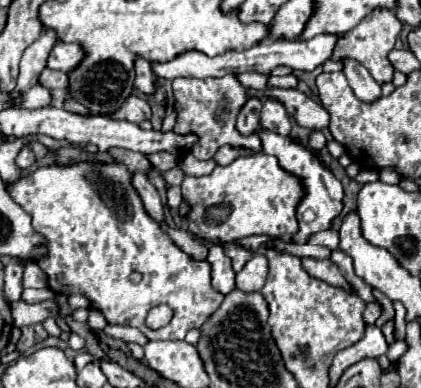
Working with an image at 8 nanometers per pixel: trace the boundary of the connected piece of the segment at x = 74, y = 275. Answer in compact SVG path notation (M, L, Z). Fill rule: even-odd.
M76 163L72 167L40 167L36 173L22 177L12 187L8 187L8 193L32 217L34 229L46 239L48 257L40 259L38 265L48 275L50 289L58 293L64 291L68 295L84 295L90 299L92 307L106 315L108 323L136 327L150 341L184 339L190 329L202 327L202 323L224 301L224 295L218 293L210 283L210 263L188 257L180 247L174 245L174 241L160 229L160 225L146 215L142 201L132 187L132 177L124 165ZM132 271L142 273L140 283L132 283L128 279ZM160 303L166 303L174 311L174 317L166 327L152 331L146 327L144 319L146 313Z

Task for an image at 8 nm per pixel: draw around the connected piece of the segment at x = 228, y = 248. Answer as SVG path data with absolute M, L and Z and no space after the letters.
M224 245L224 251L226 251L226 255L232 259L232 267L234 267L234 271L238 273L240 269L242 269L242 265L252 257L252 251L248 251L248 249L244 249L244 247L238 247L238 245Z

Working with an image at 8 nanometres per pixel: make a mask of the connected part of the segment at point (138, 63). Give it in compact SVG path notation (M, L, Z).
M136 57L134 69L136 69L134 87L140 89L142 93L154 93L154 75L152 75L152 69L148 67L148 61L142 57Z

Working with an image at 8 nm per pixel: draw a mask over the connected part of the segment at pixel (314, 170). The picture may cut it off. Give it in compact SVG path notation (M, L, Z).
M256 131L260 137L262 137L262 143L264 143L264 153L268 155L274 155L278 157L280 161L280 167L284 167L286 171L292 171L294 175L300 175L302 183L304 183L304 199L300 201L300 207L298 207L298 223L300 223L300 229L298 233L292 237L294 243L306 243L308 237L312 233L318 233L318 231L327 230L332 227L332 221L342 213L342 199L344 199L344 189L342 189L342 183L326 169L320 165L320 161L316 159L316 155L294 143L292 139L284 139L282 135L272 135L272 131Z

